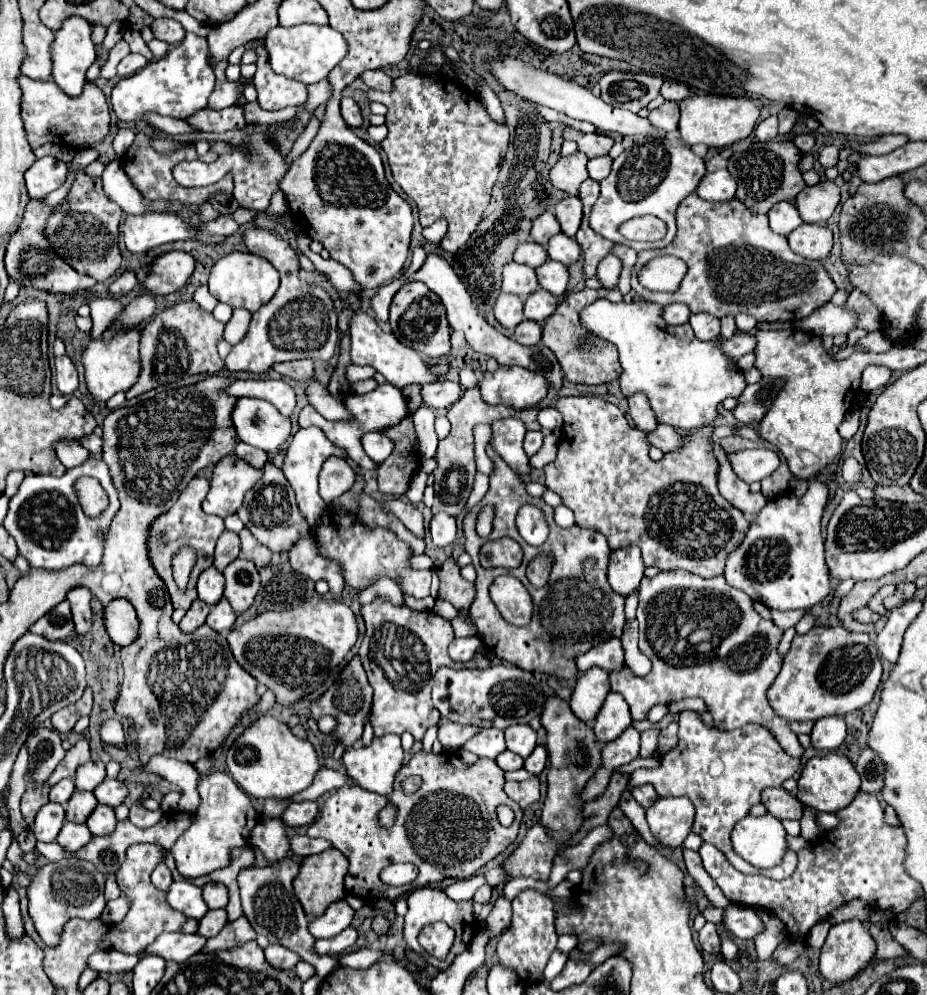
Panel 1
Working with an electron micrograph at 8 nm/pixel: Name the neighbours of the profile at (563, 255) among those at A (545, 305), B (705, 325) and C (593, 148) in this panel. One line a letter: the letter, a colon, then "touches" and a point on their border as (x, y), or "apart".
A: apart
B: apart
C: apart

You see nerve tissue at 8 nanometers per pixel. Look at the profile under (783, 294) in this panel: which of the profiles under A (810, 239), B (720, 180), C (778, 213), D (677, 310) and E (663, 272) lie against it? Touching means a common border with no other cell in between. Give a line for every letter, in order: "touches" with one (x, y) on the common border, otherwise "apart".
A: touches (798, 253)
B: touches (712, 201)
C: touches (772, 229)
D: touches (683, 303)
E: touches (662, 289)

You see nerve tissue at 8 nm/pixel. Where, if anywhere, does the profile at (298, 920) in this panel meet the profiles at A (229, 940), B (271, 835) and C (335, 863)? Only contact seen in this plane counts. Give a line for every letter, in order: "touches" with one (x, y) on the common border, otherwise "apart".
A: touches (250, 924)
B: touches (279, 860)
C: touches (295, 892)

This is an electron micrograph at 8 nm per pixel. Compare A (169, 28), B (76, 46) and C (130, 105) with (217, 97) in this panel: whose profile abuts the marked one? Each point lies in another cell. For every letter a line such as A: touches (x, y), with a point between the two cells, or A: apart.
A: apart
B: apart
C: touches (213, 86)

